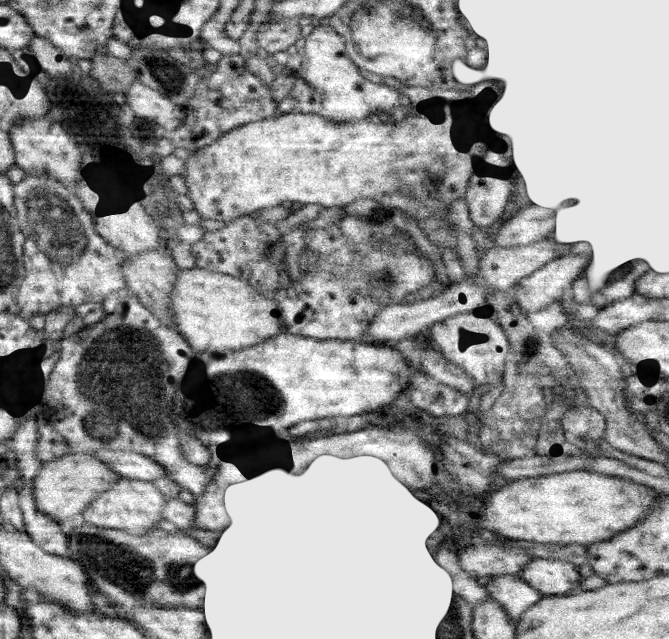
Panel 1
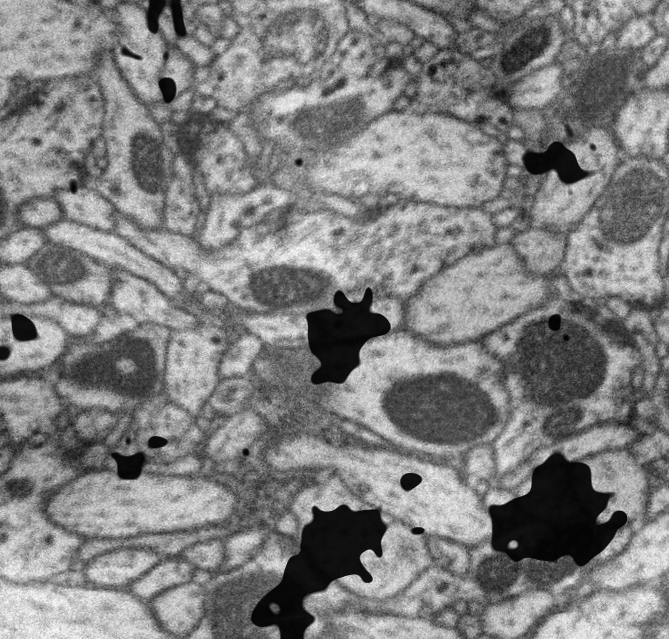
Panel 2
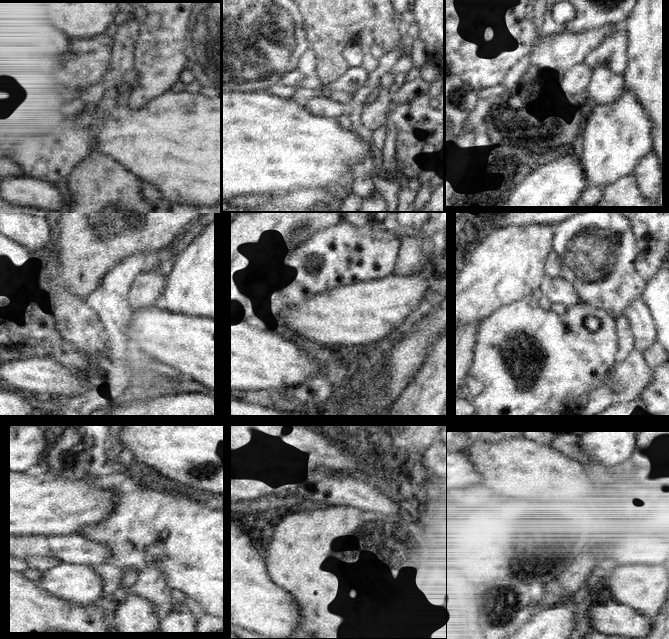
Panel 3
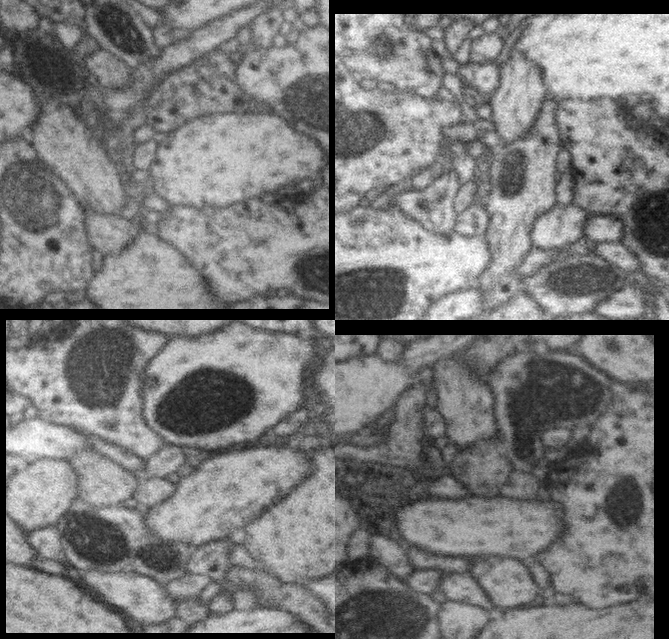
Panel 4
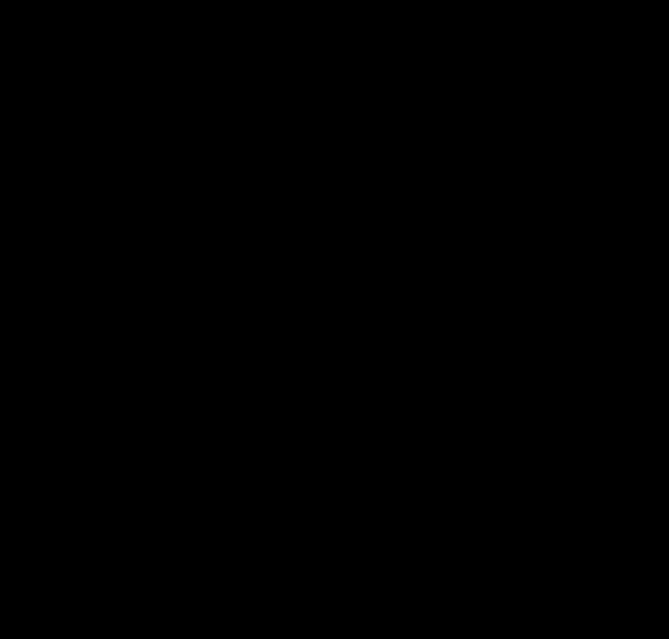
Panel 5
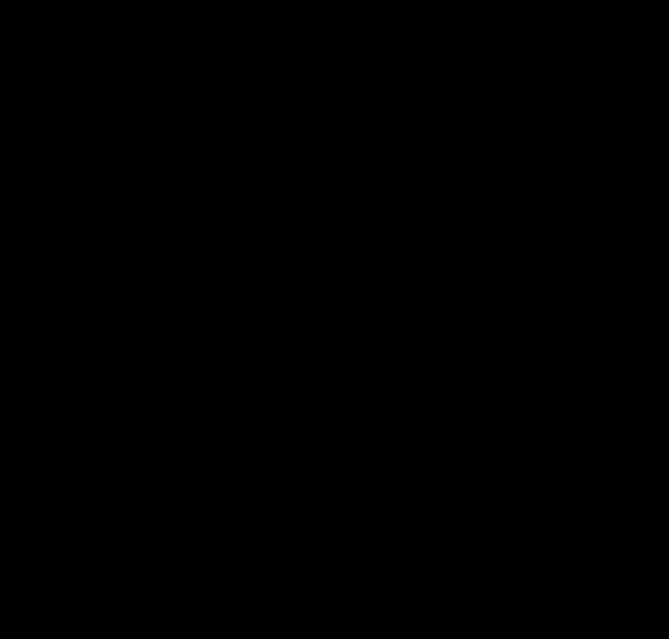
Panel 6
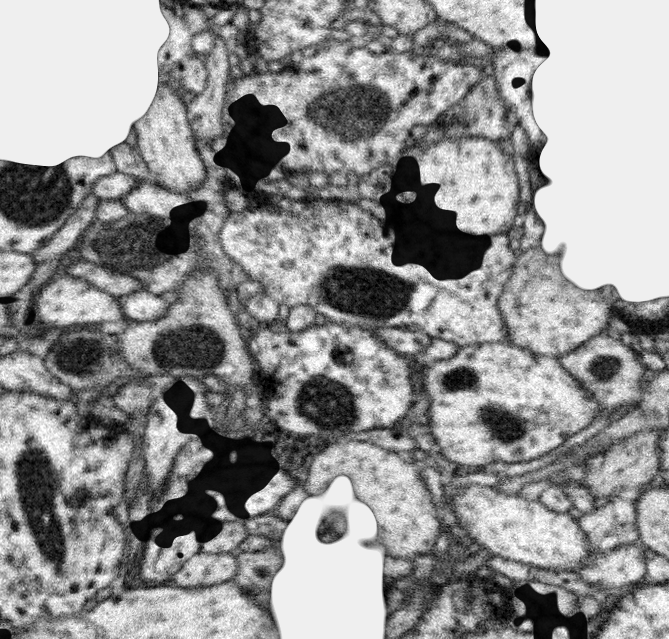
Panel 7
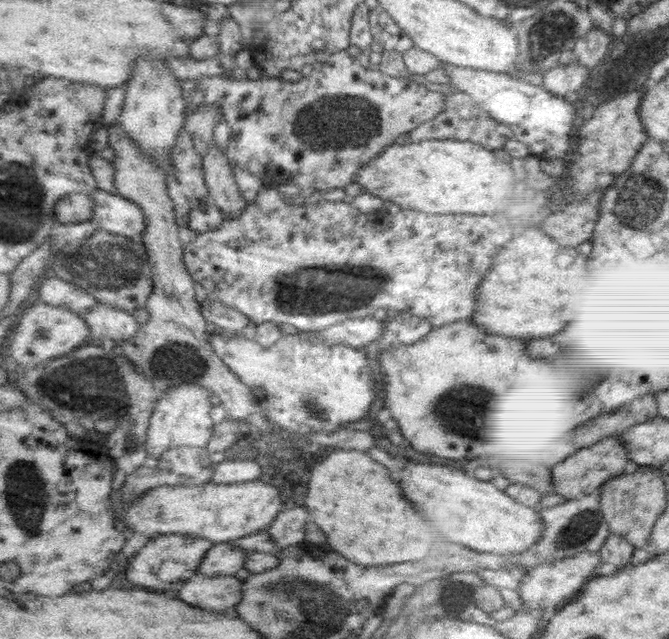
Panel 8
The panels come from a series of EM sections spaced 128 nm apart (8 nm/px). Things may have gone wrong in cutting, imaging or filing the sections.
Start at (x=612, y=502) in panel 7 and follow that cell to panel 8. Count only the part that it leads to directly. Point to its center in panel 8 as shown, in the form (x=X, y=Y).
(x=574, y=526)

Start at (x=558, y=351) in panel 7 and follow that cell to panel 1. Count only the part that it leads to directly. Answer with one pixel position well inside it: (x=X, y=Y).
(x=212, y=312)

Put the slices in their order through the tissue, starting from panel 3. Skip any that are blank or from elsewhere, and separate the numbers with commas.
3, 1, 2, 4, 8, 7

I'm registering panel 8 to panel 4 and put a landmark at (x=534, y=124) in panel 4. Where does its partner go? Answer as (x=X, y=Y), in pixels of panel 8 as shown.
(x=125, y=104)

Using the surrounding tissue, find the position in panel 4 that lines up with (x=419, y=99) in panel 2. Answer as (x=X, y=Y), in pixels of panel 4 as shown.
(x=248, y=96)

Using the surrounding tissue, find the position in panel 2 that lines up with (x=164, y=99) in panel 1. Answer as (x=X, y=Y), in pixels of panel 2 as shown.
(x=508, y=90)

